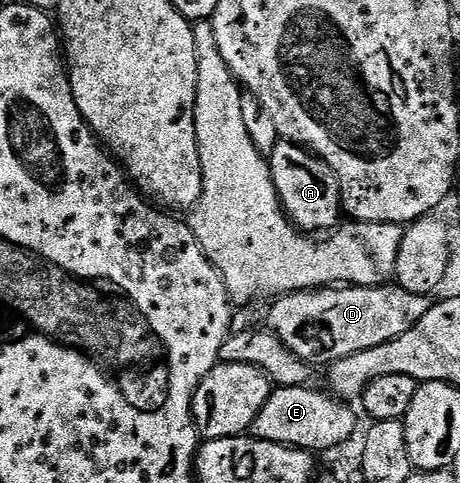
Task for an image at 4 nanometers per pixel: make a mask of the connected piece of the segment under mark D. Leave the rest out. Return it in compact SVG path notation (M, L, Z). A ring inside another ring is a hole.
M397 284L380 286L347 286L341 288L319 288L303 290L282 297L273 303L270 310L269 329L300 360L309 362L311 367L329 367L332 362L339 362L348 356L356 356L356 352L364 352L368 348L376 348L380 344L388 344L388 340L396 340L396 336L404 336L408 328L412 328L428 311L432 302L427 295L413 294L403 290Z

